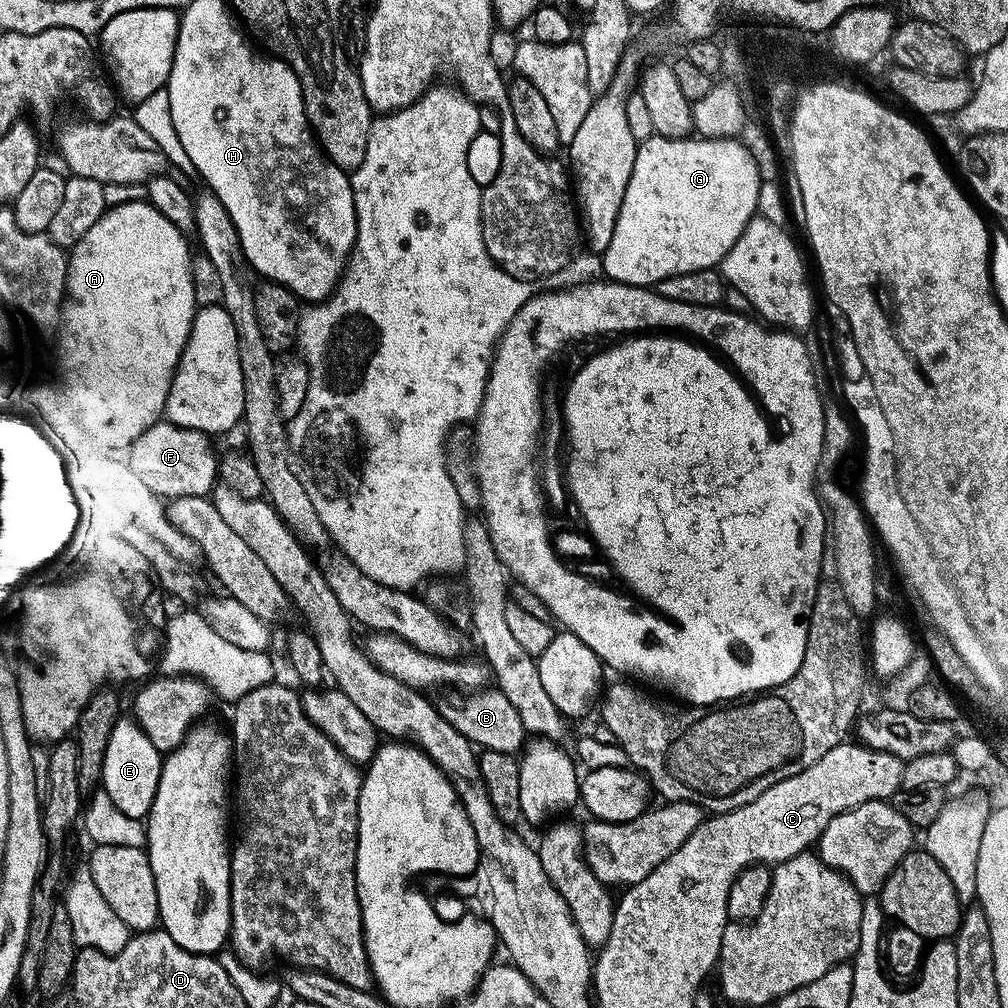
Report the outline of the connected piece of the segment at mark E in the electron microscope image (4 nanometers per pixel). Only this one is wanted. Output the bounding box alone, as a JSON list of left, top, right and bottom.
[102,718,162,820]

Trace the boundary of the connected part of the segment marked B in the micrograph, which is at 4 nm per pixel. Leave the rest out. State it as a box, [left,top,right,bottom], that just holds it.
[436,689,528,754]

